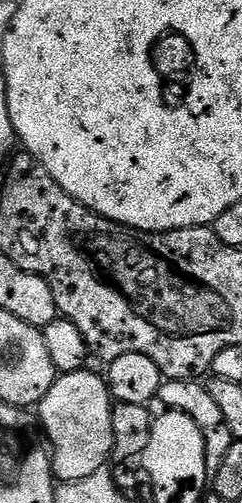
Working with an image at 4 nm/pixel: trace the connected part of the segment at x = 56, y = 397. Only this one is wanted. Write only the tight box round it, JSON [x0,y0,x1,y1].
[36,369,114,483]

